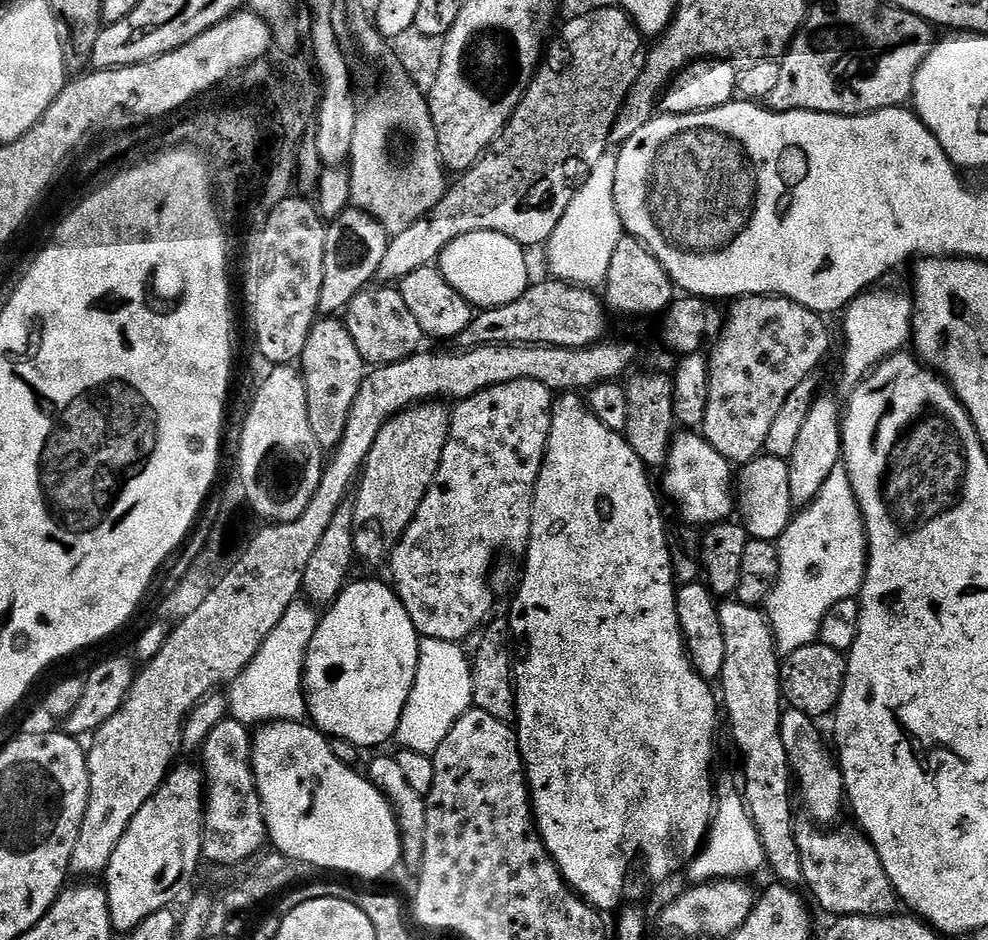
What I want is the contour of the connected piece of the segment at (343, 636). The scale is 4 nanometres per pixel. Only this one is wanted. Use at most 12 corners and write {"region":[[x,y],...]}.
{"region":[[380,580],[346,583],[304,660],[311,723],[395,737],[422,637]]}

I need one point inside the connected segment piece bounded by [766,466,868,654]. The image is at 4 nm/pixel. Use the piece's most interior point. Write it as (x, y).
(823, 553)

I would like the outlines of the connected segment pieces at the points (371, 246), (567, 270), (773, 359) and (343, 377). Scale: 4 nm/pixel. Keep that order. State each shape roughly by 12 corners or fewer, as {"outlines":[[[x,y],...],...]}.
{"outlines":[[[364,209],[328,228],[321,315],[375,279],[390,234]],[[599,166],[546,243],[553,277],[599,289],[626,235]],[[784,296],[726,308],[708,357],[705,440],[765,451],[828,352],[821,313]],[[340,318],[317,319],[298,367],[318,446],[342,442],[366,375]]]}

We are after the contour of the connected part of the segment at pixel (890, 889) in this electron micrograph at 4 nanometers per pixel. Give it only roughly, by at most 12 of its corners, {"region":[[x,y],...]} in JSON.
{"region":[[797,819],[811,899],[832,918],[898,897],[863,831]]}

